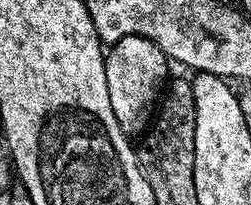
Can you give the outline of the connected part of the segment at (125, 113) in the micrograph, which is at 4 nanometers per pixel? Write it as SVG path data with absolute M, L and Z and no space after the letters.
M143 37L120 39L109 46L105 58L108 100L112 102L112 115L116 115L116 123L120 123L120 127L128 135L145 134L156 116L160 98L167 88L171 62L164 51L160 51L160 47L152 43L152 39Z

